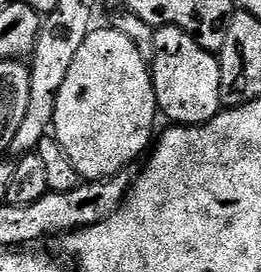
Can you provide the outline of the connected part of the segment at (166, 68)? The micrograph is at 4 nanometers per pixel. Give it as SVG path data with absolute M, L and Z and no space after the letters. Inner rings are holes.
M176 26L158 27L153 36L153 52L149 55L149 69L158 113L162 117L164 114L168 118L166 120L168 123L177 126L199 126L219 114L224 96L221 88L219 59L212 51L201 48L194 34L188 34L186 30Z

